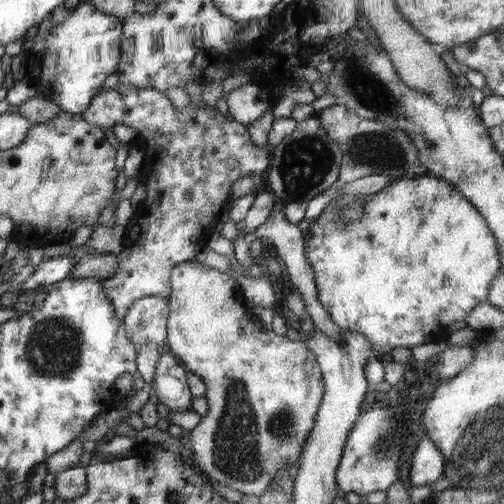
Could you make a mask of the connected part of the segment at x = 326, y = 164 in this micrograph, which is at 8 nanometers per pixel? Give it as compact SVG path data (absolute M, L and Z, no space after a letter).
M318 114L297 122L297 127L271 151L272 168L265 179L268 179L268 188L276 196L278 206L310 202L338 180L342 151L340 145L328 137Z

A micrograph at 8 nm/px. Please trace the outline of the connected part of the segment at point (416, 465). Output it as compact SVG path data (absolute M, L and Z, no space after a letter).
M420 434L418 444L410 462L410 484L428 486L442 479L444 474L444 455L438 445L427 434Z

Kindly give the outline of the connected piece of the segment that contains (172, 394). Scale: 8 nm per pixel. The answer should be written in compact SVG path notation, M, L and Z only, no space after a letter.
M165 347L160 349L154 380L151 382L152 391L170 411L192 410L193 396L187 384L188 373L174 353Z

